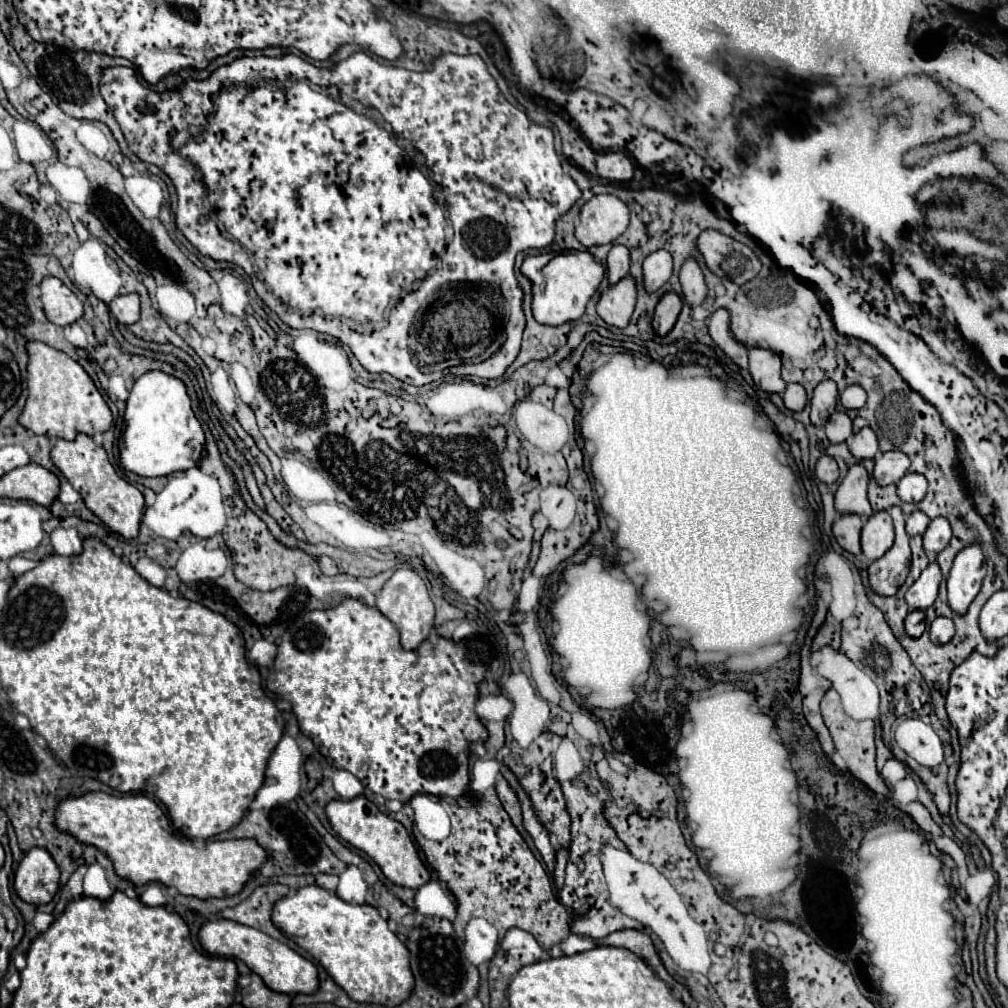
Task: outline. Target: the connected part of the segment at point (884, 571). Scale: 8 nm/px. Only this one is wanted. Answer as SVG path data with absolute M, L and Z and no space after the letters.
M890 507L888 513L894 521L896 539L894 545L868 567L870 585L878 595L894 595L898 587L906 581L910 569L910 547L908 533L904 531L904 513L900 507Z

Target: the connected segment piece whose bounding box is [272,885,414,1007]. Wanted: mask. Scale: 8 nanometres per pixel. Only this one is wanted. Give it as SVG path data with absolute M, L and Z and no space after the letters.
M308 885L276 901L272 923L320 961L328 975L354 1001L396 1007L412 993L414 977L408 949L396 933L388 929L388 923L372 905L350 905L326 889Z

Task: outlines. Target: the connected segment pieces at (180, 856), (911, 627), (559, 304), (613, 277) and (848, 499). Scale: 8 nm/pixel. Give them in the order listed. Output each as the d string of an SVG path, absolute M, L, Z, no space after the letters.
M92 791L88 795L76 797L76 799L68 797L58 805L56 825L58 825L58 829L72 833L78 841L82 841L86 845L94 845L100 851L104 851L112 859L114 871L120 877L130 879L134 885L142 887L150 881L158 881L158 883L164 883L166 887L176 887L178 893L182 893L182 895L192 895L198 899L232 897L232 895L240 893L244 889L244 885L250 881L252 873L258 871L260 865L264 865L264 861L268 861L268 853L264 853L264 849L260 849L260 845L256 845L256 841L252 841L252 839L228 839L228 841L198 843L198 841L192 841L192 839L180 835L178 831L172 829L164 811L160 809L160 805L154 799L144 797L144 795L116 797L116 795L108 795L102 791Z
M920 609L910 611L910 613L906 615L904 625L906 625L906 631L908 631L910 637L920 637L920 635L924 633L924 629L926 629L926 623L924 623L924 611L920 611Z
M588 251L552 253L548 261L546 253L528 255L522 261L520 271L532 281L532 313L534 319L542 325L562 325L566 321L580 319L584 315L588 299L594 295L604 277L602 263Z
M612 245L610 253L608 253L606 267L608 267L608 279L610 279L610 283L616 283L622 277L626 277L628 269L630 269L628 247L624 247L624 245Z
M856 463L848 469L836 491L836 511L838 513L856 513L856 515L872 515L866 487L868 487L868 471L864 465Z

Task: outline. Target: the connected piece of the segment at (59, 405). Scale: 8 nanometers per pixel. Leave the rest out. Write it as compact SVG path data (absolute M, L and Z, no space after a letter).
M40 341L28 343L26 349L30 353L28 401L22 415L18 417L20 425L36 435L68 441L72 441L78 433L86 433L90 437L94 433L106 433L112 425L112 411L80 363Z

